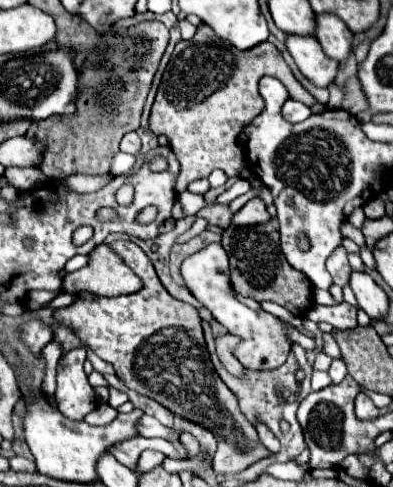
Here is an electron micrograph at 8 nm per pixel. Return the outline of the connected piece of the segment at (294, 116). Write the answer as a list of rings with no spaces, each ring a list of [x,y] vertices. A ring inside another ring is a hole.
[[[287,100],[285,104],[283,104],[283,118],[287,120],[287,122],[293,122],[293,124],[297,124],[297,122],[303,122],[305,118],[309,118],[311,116],[311,110],[309,110],[309,106],[305,106],[303,102],[297,102],[297,100]]]

